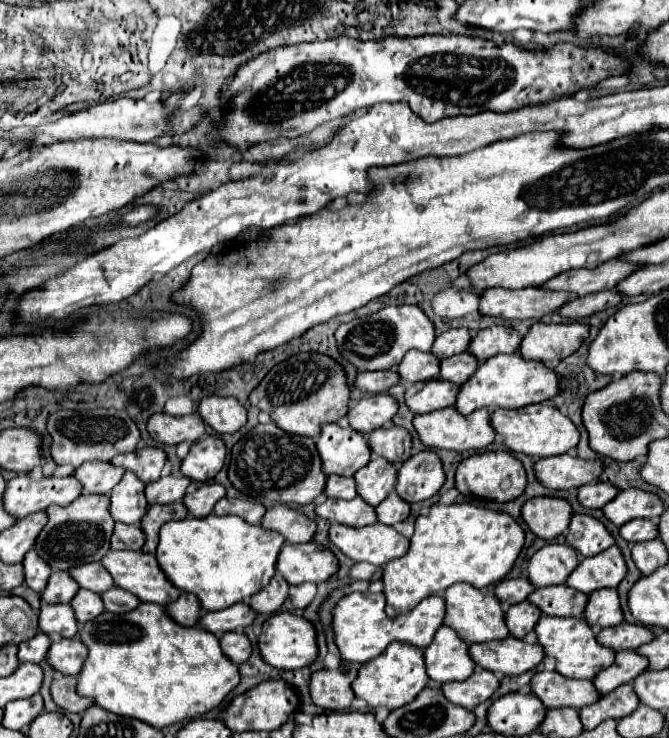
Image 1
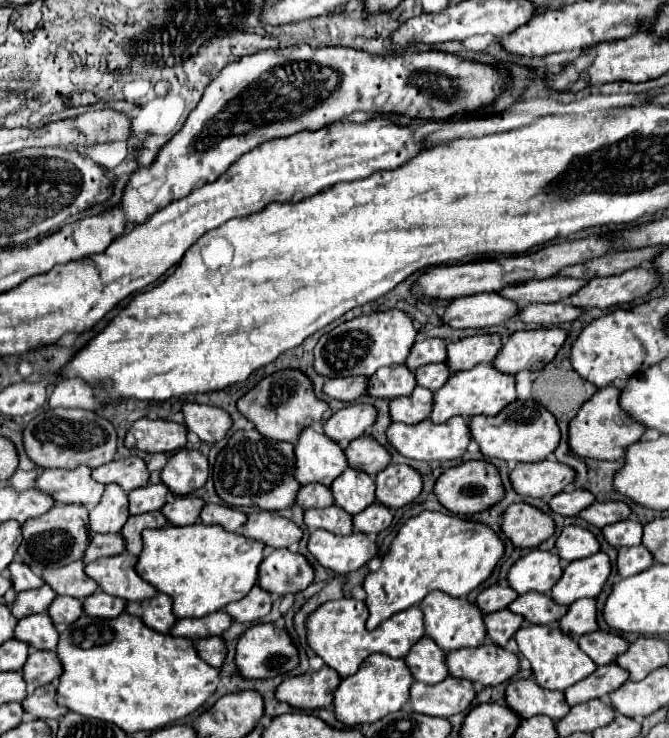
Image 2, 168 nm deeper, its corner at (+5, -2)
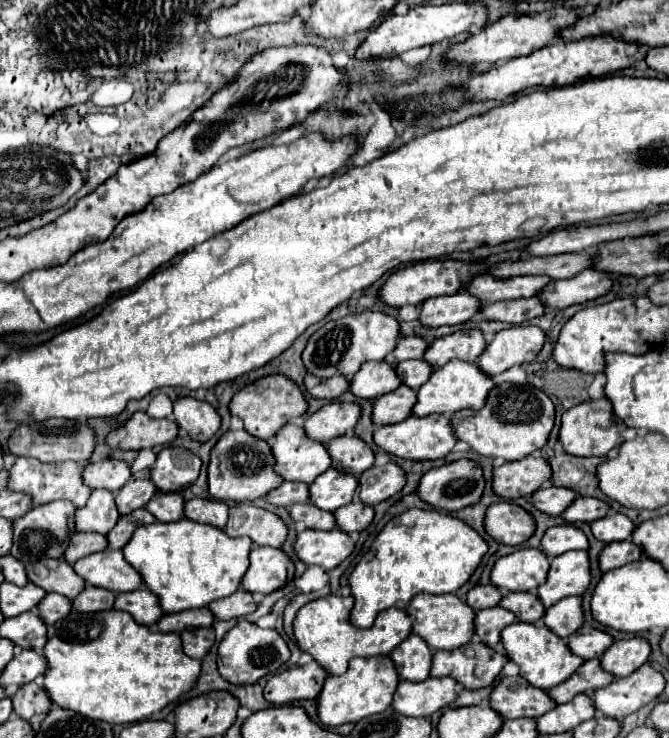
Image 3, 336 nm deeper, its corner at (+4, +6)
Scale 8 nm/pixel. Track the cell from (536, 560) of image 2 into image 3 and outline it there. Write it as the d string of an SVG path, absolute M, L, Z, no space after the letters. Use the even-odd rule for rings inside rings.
M522 548L502 556L492 568L492 584L510 592L532 592L546 582L548 556L538 548Z

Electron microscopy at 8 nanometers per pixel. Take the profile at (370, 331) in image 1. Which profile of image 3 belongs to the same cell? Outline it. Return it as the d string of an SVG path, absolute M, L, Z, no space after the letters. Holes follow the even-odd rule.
M364 310L362 314L348 314L340 320L326 322L322 328L318 328L302 352L304 366L310 374L320 378L336 376L336 372L344 376L354 376L360 366L368 360L384 360L386 354L390 354L400 338L400 324L396 318L384 312L372 312Z

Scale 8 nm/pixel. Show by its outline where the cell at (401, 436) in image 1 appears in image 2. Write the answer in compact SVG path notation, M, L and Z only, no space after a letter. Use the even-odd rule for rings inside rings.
M371 436L351 440L351 444L345 448L345 458L351 468L367 472L369 476L375 476L377 472L385 470L391 460L389 452L381 444L377 444Z

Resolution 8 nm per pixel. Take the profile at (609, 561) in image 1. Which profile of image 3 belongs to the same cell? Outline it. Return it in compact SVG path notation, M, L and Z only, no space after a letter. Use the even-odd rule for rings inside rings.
M566 552L550 562L548 580L538 588L538 598L546 608L556 604L558 600L570 596L564 592L574 592L576 596L584 594L590 586L590 558L588 552Z

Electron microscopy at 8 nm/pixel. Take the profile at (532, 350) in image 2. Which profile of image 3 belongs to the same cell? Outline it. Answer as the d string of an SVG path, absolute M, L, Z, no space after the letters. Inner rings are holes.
M510 326L496 334L484 354L480 354L478 364L486 374L496 376L516 364L532 362L544 342L546 334L538 326Z

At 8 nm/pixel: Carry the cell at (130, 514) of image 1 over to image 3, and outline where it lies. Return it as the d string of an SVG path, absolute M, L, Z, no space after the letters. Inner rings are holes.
M92 490L92 496L84 508L76 510L78 532L100 532L108 534L118 522L120 512L116 508L116 496L110 490Z

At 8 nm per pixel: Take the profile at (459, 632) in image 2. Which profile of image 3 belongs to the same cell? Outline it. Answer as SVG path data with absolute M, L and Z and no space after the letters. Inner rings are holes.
M426 592L416 594L416 598L412 598L410 606L406 608L406 612L412 618L412 632L422 636L434 652L460 648L474 636L476 612L466 602L462 602L456 594L440 594L440 596L426 594Z

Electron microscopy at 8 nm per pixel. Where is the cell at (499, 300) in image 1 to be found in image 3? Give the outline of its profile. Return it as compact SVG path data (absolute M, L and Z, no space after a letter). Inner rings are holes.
M470 292L428 298L422 304L420 322L432 328L438 328L444 324L462 324L472 320L480 310L482 310L482 302Z

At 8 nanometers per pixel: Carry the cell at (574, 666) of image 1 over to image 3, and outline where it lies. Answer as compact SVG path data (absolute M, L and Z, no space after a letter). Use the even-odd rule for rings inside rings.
M514 622L502 632L502 644L506 648L506 656L520 666L520 676L524 676L532 686L538 688L552 688L566 682L582 664L584 660L570 652L564 638L556 636L546 626L536 626L530 622Z

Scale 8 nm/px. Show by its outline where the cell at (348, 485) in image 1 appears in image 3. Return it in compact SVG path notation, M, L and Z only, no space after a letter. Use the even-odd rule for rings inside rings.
M284 482L280 488L272 490L266 500L274 506L284 506L290 508L292 504L298 502L308 502L310 500L310 486L306 482Z

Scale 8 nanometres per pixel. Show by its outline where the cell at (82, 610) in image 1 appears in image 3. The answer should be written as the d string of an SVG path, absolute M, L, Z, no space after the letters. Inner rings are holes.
M56 592L46 594L46 598L38 604L38 614L46 624L54 624L60 618L66 618L70 610L72 610L72 600Z

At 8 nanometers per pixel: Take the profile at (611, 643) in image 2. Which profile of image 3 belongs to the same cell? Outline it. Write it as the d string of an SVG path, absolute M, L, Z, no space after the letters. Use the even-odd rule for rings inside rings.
M584 624L580 630L576 630L576 634L568 638L570 650L584 660L600 658L612 644L614 644L614 638L608 632L592 628L588 624Z

